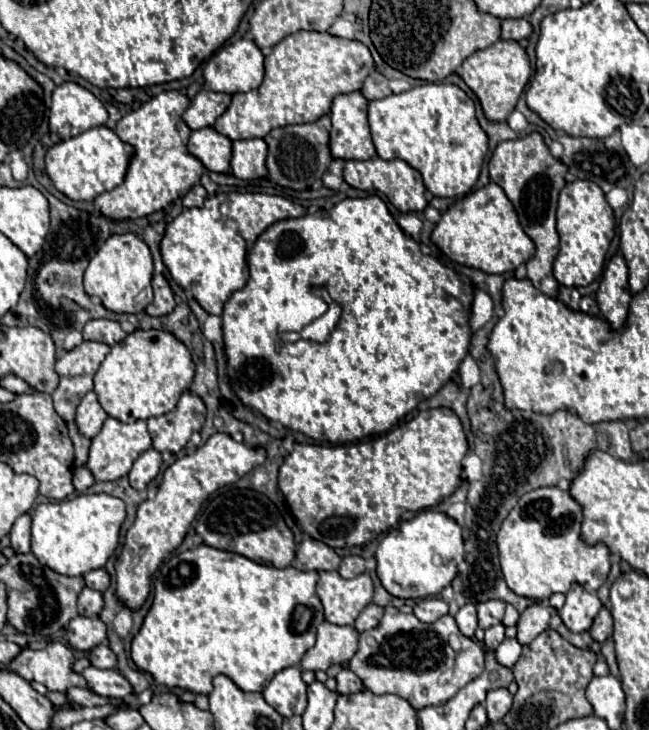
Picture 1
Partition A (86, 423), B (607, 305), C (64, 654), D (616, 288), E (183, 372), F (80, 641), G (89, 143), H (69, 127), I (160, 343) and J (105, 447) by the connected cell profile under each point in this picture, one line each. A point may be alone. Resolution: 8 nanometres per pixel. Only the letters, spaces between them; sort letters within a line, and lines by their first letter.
A
B D
C
E I
F
G
H
J

